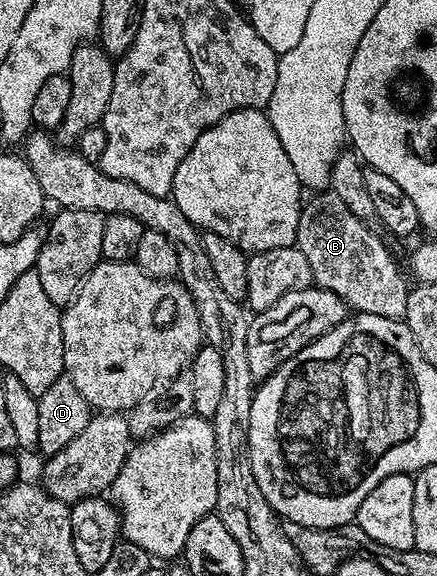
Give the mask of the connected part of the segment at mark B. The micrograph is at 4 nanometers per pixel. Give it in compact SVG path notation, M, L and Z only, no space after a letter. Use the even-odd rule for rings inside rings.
M331 191L310 197L313 198L304 202L301 211L295 247L307 255L314 282L335 291L357 313L404 318L411 289L405 286L405 277L393 262L388 247Z

